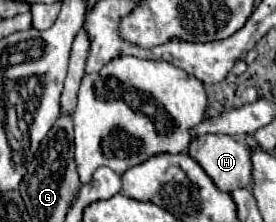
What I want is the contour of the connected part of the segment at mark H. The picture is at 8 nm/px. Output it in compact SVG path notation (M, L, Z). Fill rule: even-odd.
M208 133L192 139L188 155L206 171L206 175L214 181L214 185L220 191L232 193L232 189L240 189L240 185L244 185L244 189L252 187L252 157L250 157L250 147L246 143L240 143L230 135Z

